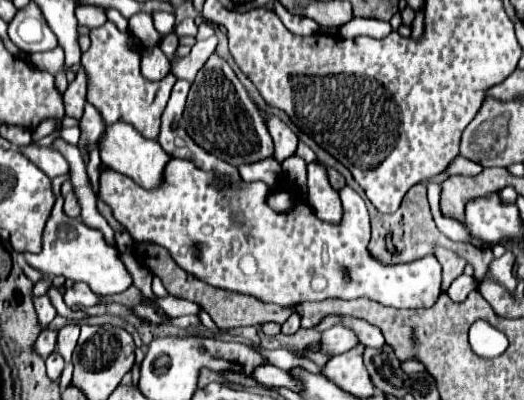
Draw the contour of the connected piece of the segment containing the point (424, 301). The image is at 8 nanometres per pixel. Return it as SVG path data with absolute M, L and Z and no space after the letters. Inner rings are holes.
M171 159L165 171L163 187L157 187L155 191L147 191L139 187L133 179L111 169L101 173L97 191L97 197L113 209L115 219L137 241L153 241L165 247L181 269L189 271L191 275L199 277L201 281L213 287L255 295L265 303L291 307L303 301L319 301L327 297L367 297L395 309L419 309L431 307L441 295L441 265L435 255L427 255L415 263L405 263L399 267L383 267L381 263L375 263L371 255L367 255L367 243L371 233L369 213L363 199L351 187L345 185L345 189L339 191L343 201L341 225L329 225L325 221L319 221L313 215L311 207L305 203L295 203L289 213L275 213L265 205L267 195L269 191L263 183L241 181L233 187L217 187L213 173L205 173L183 159ZM345 267L351 275L349 281L345 281L341 273L341 269Z

